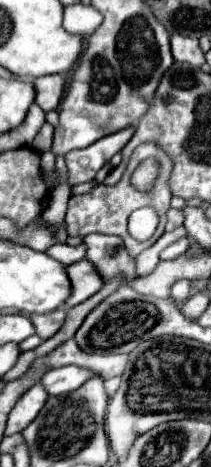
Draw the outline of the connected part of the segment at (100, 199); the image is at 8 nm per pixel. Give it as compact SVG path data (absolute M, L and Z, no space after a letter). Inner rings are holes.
M142 144L134 150L132 158L130 158L130 164L122 176L122 180L116 184L116 186L106 186L106 184L98 184L96 188L92 188L90 192L82 194L82 196L70 196L70 202L68 202L68 214L66 214L66 224L68 224L68 234L80 234L80 236L86 236L90 232L100 232L100 234L116 234L120 238L124 238L124 244L126 244L126 250L132 258L136 258L142 250L150 248L162 234L164 234L164 226L166 226L166 212L170 208L170 188L168 188L168 178L170 178L170 170L172 170L172 160L154 144ZM146 158L154 158L158 164L160 164L160 170L158 170L158 178L154 182L154 186L148 190L148 192L142 192L138 188L134 188L130 184L130 176L134 172L134 168L138 168L140 162L144 162ZM142 206L152 206L158 210L160 214L160 224L154 232L154 236L146 242L138 242L134 240L130 234L128 234L128 216L130 212L134 212L136 208L142 208Z

